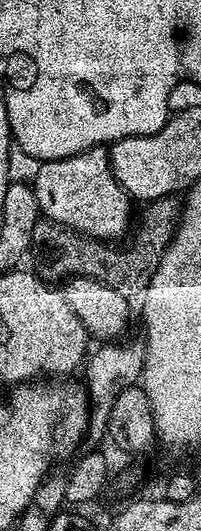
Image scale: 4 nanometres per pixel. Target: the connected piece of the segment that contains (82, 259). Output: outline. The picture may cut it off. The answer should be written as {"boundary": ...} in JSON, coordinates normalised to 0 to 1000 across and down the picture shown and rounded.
{"boundary":[[[876,367],[791,371],[731,380],[711,394],[716,403],[701,409],[692,403],[667,437],[632,448],[637,461],[433,446],[423,439],[383,439],[373,431],[338,431],[284,416],[234,412],[184,416],[149,471],[149,492],[179,497],[169,501],[179,520],[244,533],[299,533],[348,522],[443,522],[527,540],[567,540],[587,556],[642,563],[692,561],[746,533],[861,443],[876,441],[905,379]]]}

